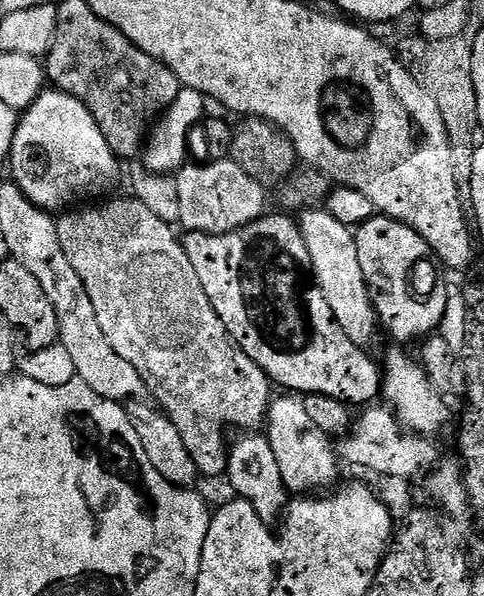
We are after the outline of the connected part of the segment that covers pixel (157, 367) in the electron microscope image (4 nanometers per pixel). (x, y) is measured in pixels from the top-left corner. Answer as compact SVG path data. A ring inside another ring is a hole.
M129 198L129 200L116 200L113 204L104 204L101 208L88 208L85 212L72 212L69 216L59 217L56 220L56 229L58 230L58 242L62 246L65 258L70 262L70 266L74 266L78 278L82 278L82 282L86 286L86 294L90 294L90 302L94 302L94 314L98 314L98 326L102 326L102 334L106 334L106 342L110 342L110 346L114 346L116 353L122 358L126 358L126 362L130 362L130 366L134 366L134 370L138 370L138 374L144 379L145 389L149 393L152 391L160 399L159 407L173 422L176 424L179 420L190 422L191 439L188 440L188 448L196 463L197 473L201 477L223 477L228 467L228 452L226 444L224 448L224 436L220 432L226 431L228 424L233 424L236 428L244 428L240 430L256 430L259 429L256 428L259 424L261 427L265 423L266 409L270 404L270 395L268 396L270 381L264 371L245 354L239 344L233 341L226 326L221 322L220 315L210 302L210 298L190 262L188 251L184 249L181 237L179 235L176 237L172 233L173 225L156 217L140 200Z

